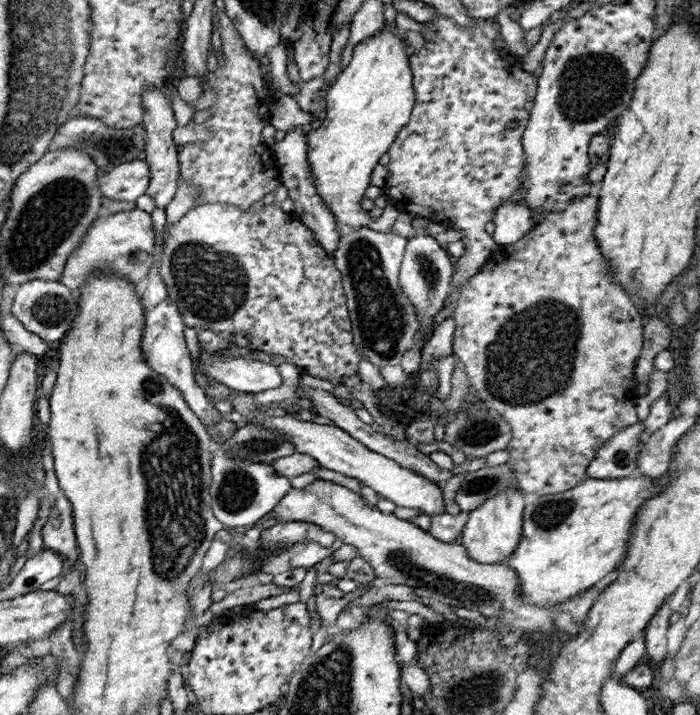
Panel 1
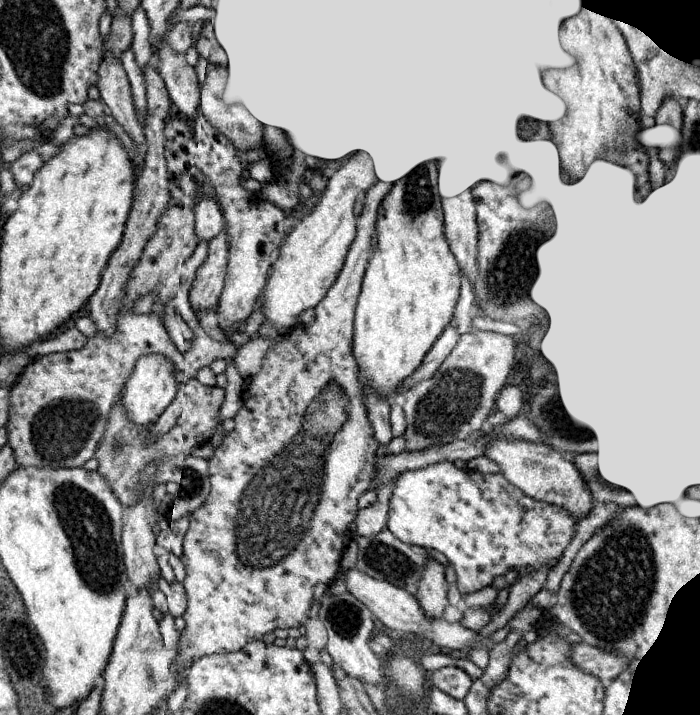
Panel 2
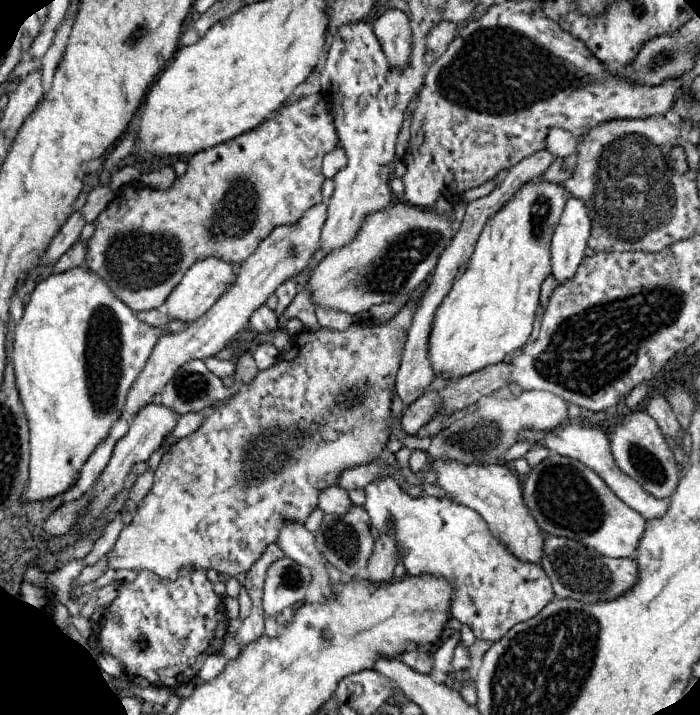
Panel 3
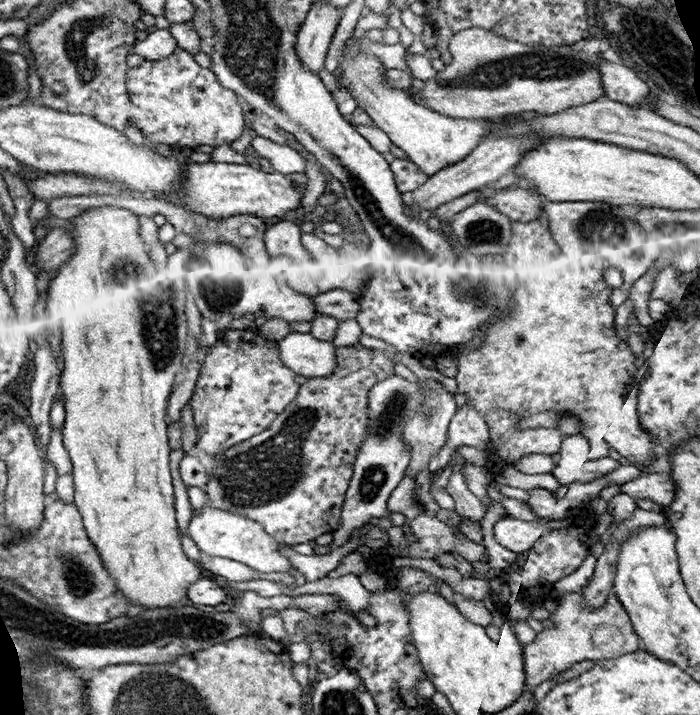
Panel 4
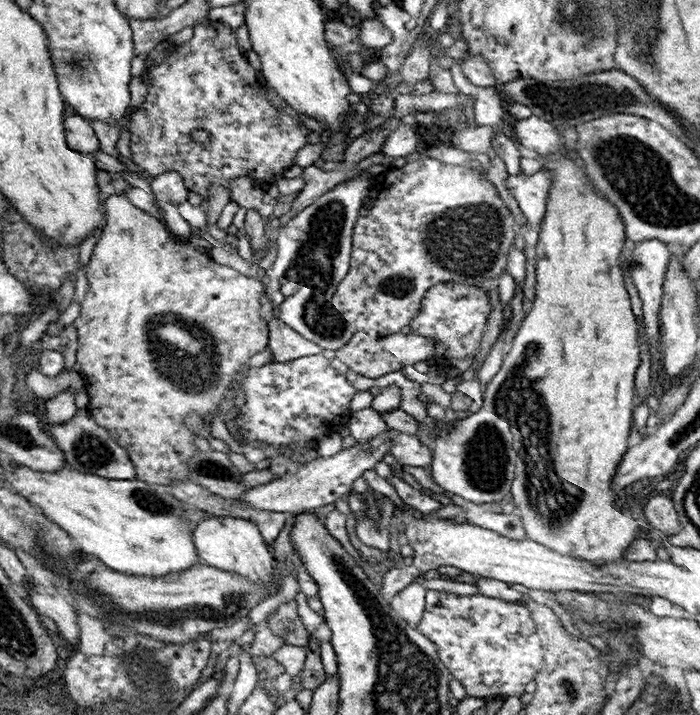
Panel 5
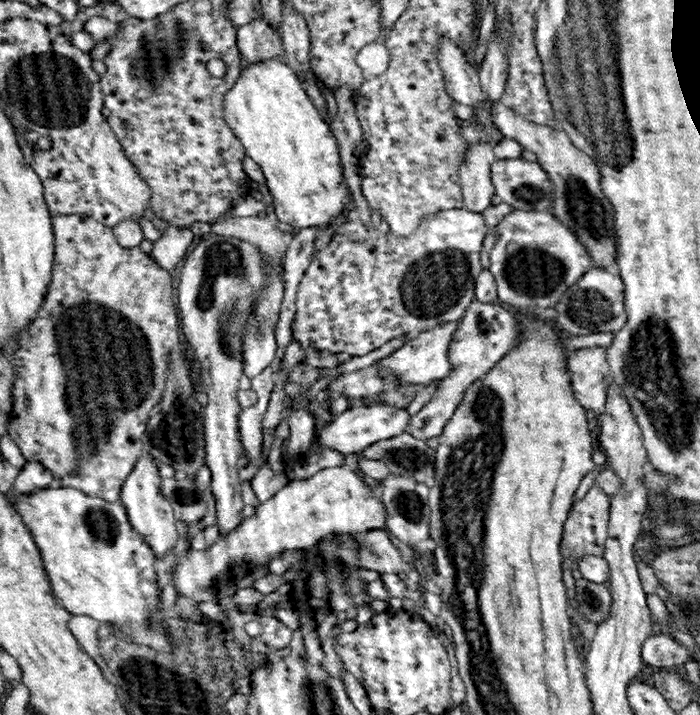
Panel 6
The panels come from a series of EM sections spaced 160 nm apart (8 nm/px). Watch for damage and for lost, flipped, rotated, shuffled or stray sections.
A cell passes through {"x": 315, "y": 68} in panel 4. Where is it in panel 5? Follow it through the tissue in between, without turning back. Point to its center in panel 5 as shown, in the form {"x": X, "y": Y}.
{"x": 326, "y": 704}

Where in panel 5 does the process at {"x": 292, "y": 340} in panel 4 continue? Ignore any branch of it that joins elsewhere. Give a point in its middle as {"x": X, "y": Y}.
{"x": 410, "y": 349}

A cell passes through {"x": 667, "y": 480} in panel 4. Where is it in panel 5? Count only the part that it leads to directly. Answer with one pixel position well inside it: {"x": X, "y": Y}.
{"x": 80, "y": 136}

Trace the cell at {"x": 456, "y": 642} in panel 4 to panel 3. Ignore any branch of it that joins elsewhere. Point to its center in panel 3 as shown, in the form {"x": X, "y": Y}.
{"x": 489, "y": 312}

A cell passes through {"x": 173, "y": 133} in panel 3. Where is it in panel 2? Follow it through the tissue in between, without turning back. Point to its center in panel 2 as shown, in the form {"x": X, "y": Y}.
{"x": 58, "y": 241}

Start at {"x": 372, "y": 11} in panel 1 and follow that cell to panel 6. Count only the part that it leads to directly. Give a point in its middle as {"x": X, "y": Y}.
{"x": 258, "y": 41}

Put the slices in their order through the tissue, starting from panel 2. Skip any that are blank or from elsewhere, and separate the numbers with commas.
2, 3, 6, 1, 5, 4

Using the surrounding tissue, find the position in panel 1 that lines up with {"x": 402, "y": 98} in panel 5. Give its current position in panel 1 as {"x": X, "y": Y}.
{"x": 272, "y": 132}

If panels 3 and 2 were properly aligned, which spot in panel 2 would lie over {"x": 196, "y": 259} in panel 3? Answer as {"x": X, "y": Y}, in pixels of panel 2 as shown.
{"x": 122, "y": 390}

